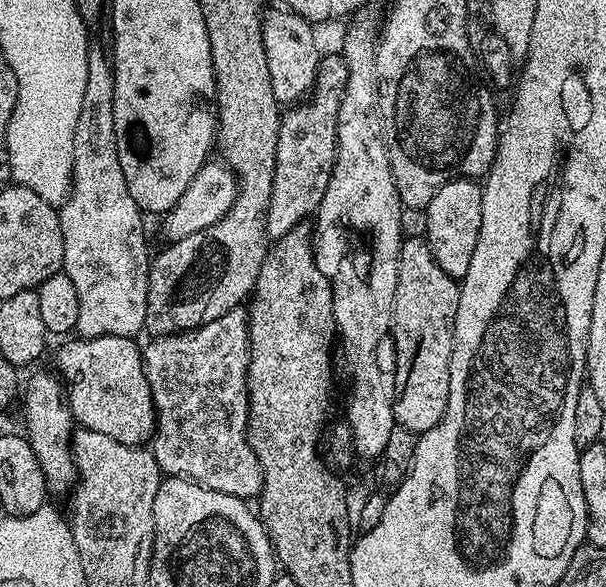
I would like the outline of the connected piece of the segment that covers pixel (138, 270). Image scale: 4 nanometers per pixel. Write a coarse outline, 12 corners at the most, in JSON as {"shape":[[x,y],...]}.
{"shape":[[88,49],[62,273],[80,338],[135,338],[151,267],[113,128]]}

